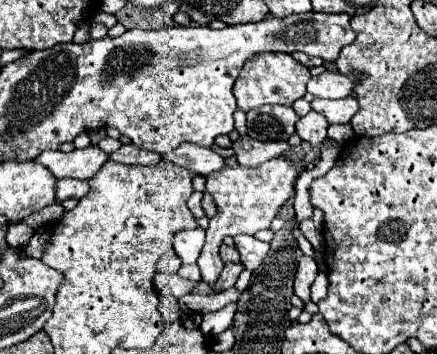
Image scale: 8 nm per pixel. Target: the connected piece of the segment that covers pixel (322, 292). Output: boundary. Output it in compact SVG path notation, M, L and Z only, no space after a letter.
M319 273L317 279L315 279L315 283L311 285L311 301L317 303L317 301L321 301L325 295L327 295L327 275L325 275L325 273Z

